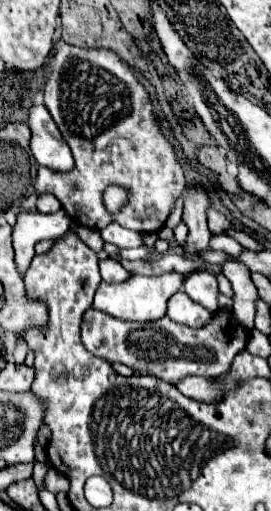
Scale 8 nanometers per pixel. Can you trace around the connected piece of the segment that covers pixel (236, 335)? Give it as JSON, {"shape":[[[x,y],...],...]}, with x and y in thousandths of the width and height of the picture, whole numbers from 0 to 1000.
{"shape":[[[354,603],[325,607],[303,626],[303,673],[325,689],[406,712],[450,708],[487,724],[531,724],[627,751],[701,732],[782,740],[849,724],[863,697],[900,685],[908,669],[908,646],[849,611],[797,611],[790,626],[731,646],[649,634],[620,618],[576,630],[450,630]]]}

